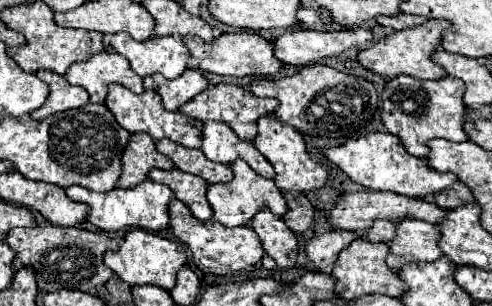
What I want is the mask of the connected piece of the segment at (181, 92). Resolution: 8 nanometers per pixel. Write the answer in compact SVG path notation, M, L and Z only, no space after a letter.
M186 70L174 80L166 80L160 74L154 74L152 78L156 82L156 92L162 96L164 108L172 112L178 112L182 104L190 102L196 94L204 92L210 86L208 78L204 78L200 70Z

